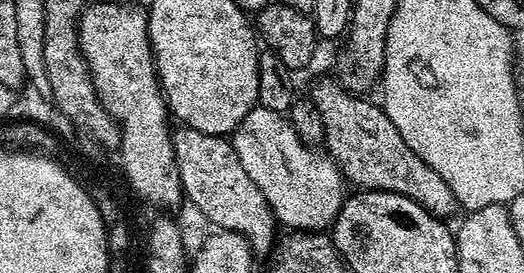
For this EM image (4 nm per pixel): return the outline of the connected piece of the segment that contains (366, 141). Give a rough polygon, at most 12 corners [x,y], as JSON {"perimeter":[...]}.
{"perimeter":[[336,80],[310,97],[351,185],[401,194],[434,217],[450,184],[402,140],[383,105]]}

